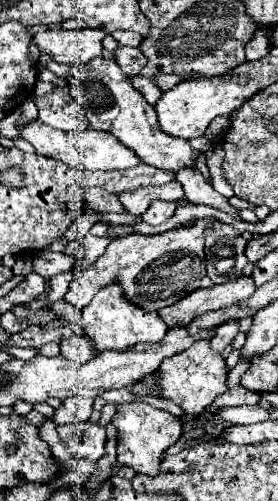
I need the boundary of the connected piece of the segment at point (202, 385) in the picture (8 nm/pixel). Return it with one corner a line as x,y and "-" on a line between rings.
195,341
189,349
165,359
161,367
153,373
153,381
159,387
159,395
167,399
175,399
177,405
183,409
185,415
181,415
181,423
195,421
207,405
213,403
213,399
227,391
227,369
221,353
213,353
209,347
209,341

